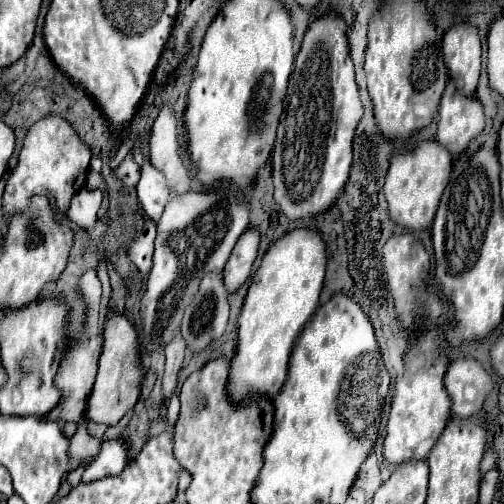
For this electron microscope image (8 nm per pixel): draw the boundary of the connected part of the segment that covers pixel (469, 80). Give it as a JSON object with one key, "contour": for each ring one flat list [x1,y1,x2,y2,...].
{"contour":[[469,24,449,28,443,38,443,58,459,92,473,96,481,74,481,42,477,28]]}

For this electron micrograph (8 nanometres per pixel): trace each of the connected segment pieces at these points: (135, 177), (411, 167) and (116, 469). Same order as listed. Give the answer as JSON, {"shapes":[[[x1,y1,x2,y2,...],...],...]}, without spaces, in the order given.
{"shapes":[[[130,153,113,173,126,187,136,186,141,176,140,166]],[[435,140,421,142,415,150,405,154,393,154,385,178,385,198,389,204,387,212,391,220,409,230,427,230,433,224,449,176,451,176,451,154,443,146,437,146]],[[123,440,103,442,99,456,85,468,83,482,95,482,99,478,119,474,129,462,127,454,129,454,129,450,127,450,127,444]]]}

